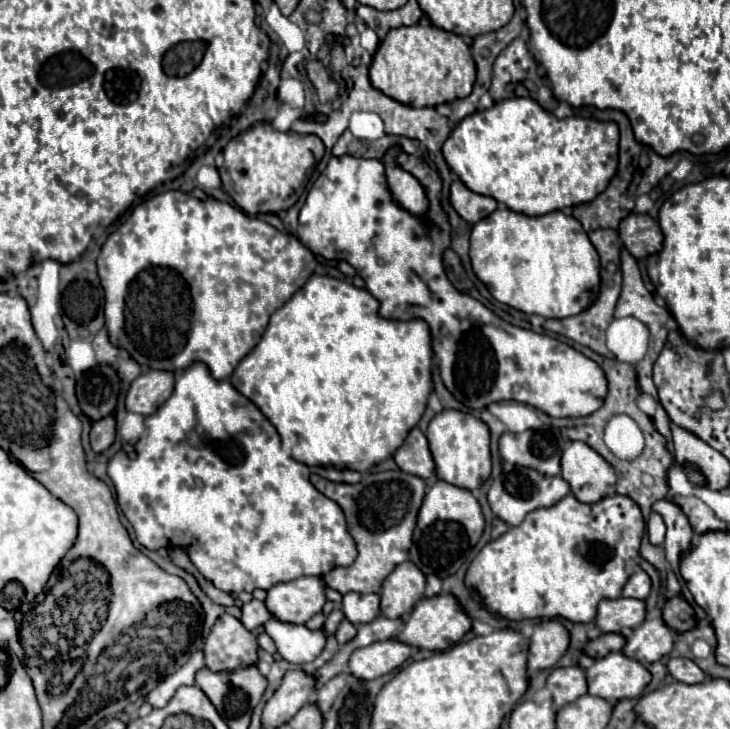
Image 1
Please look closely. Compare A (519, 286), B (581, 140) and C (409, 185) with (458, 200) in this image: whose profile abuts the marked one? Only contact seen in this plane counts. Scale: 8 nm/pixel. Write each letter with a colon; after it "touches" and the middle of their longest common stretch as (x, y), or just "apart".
A: touches (486, 217)
B: touches (478, 193)
C: apart

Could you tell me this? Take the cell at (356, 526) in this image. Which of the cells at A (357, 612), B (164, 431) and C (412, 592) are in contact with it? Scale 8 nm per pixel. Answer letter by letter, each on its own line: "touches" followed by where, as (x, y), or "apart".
A: touches (360, 592)
B: touches (345, 521)
C: touches (391, 572)

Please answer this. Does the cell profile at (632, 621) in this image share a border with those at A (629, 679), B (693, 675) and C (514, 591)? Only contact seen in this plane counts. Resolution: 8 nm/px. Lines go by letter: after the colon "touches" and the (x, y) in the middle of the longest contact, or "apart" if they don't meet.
A: apart
B: apart
C: touches (600, 601)

